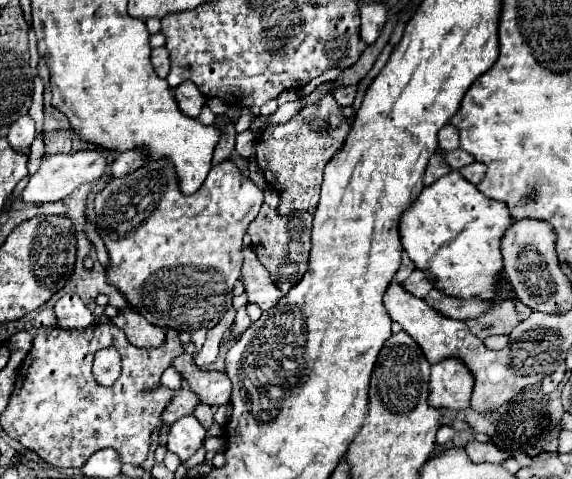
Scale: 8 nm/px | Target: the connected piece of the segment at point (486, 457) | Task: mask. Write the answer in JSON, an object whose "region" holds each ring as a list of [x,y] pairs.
{"region":[[[470,441],[470,443],[466,443],[464,449],[466,449],[470,461],[474,461],[474,463],[502,463],[504,459],[510,457],[508,453],[504,453],[498,447],[494,447],[492,443]]]}

